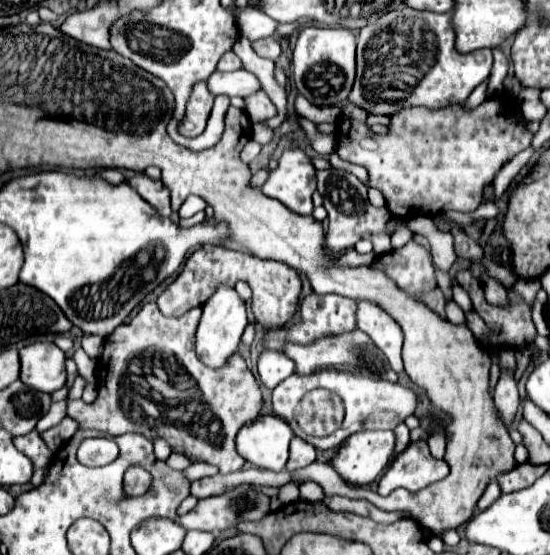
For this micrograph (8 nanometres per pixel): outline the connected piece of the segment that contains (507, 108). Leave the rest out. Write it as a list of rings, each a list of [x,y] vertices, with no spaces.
[[[487,98],[479,110],[463,110],[457,106],[447,108],[407,108],[391,116],[389,134],[373,134],[365,126],[365,110],[347,104],[343,108],[341,120],[337,124],[335,136],[337,138],[337,156],[341,160],[347,160],[351,164],[359,164],[369,172],[369,188],[377,188],[383,192],[387,200],[387,208],[393,216],[399,218],[413,218],[413,216],[435,216],[445,210],[457,210],[457,212],[473,212],[479,208],[481,196],[485,186],[489,186],[495,178],[495,174],[521,150],[529,148],[533,134],[525,132],[525,122],[517,120],[517,102],[513,100],[513,112],[511,112],[511,100],[509,98]]]

